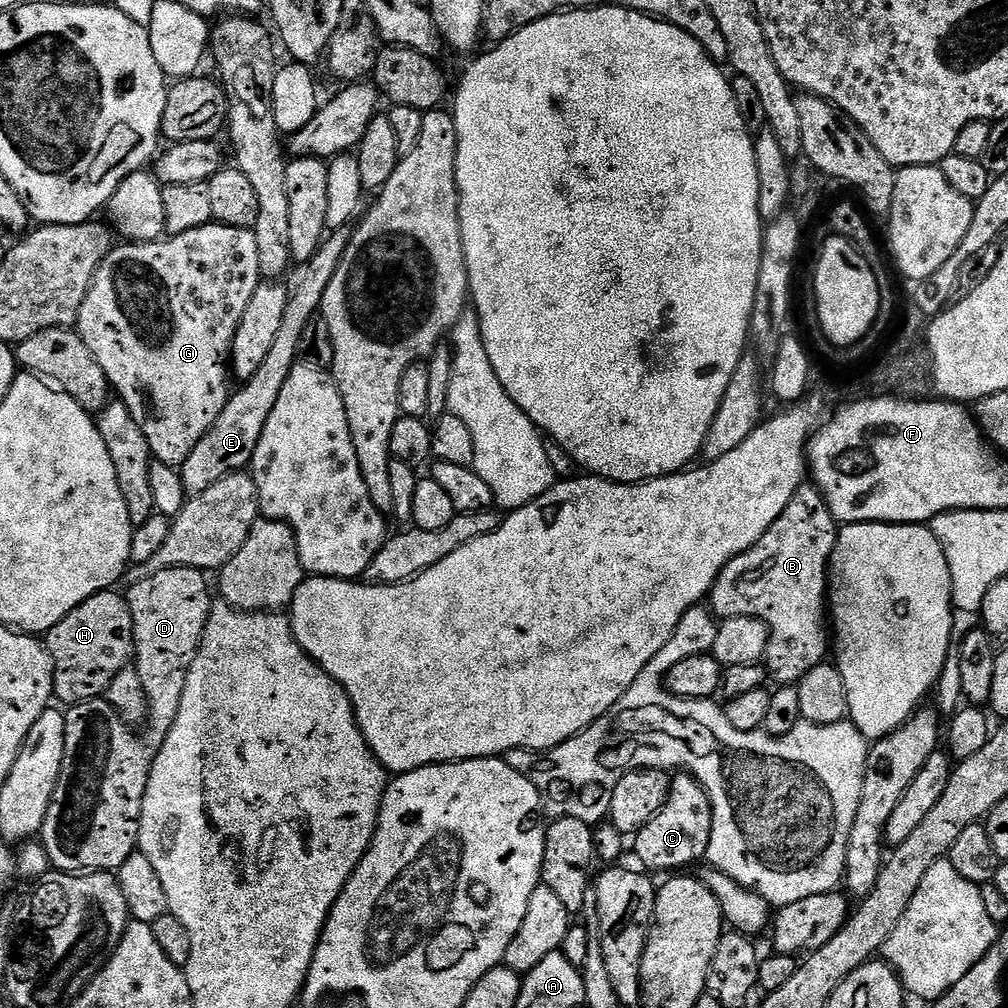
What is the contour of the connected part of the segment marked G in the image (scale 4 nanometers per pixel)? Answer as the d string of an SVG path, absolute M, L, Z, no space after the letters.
M213 222L198 226L194 230L186 230L177 236L169 235L167 238L144 243L124 242L120 245L113 247L96 271L96 277L92 279L90 290L82 302L82 310L80 317L76 319L75 327L86 342L90 354L94 354L98 366L102 366L115 395L128 407L130 414L134 414L134 422L142 426L142 434L146 434L146 442L150 442L153 457L159 463L179 466L184 463L190 450L198 446L202 434L206 434L206 430L214 426L218 414L222 414L230 395L228 380L230 381L230 357L234 334L242 322L242 314L246 314L246 306L250 306L250 298L254 298L254 290L262 282L256 234L252 228L235 228L229 224Z

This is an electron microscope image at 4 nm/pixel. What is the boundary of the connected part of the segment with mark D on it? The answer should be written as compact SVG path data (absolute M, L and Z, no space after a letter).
M167 568L161 572L154 572L148 575L144 580L131 585L126 592L126 599L129 608L132 609L132 621L134 622L135 634L135 656L134 667L139 670L139 676L142 678L143 689L146 690L148 704L148 718L145 720L143 734L135 736L133 725L124 721L123 716L119 712L115 712L108 705L107 699L87 700L84 704L73 704L67 709L64 721L66 722L66 754L62 762L62 774L58 778L58 786L54 790L54 798L50 802L50 810L46 810L46 818L44 825L40 831L38 840L44 846L44 853L48 855L48 863L57 872L71 872L73 874L83 874L86 872L112 872L118 870L122 866L122 862L126 862L126 858L130 858L132 853L137 851L140 843L140 815L142 814L142 802L146 794L146 786L148 785L148 775L152 769L152 762L155 760L161 745L168 737L170 729L173 728L174 718L178 716L178 710L181 708L182 690L185 689L185 680L188 677L189 666L196 657L196 652L200 646L201 638L204 636L205 624L208 621L211 607L214 603L214 597L208 593L207 576L198 568Z

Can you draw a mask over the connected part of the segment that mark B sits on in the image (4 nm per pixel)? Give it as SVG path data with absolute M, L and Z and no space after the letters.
M805 482L794 494L794 498L786 506L784 513L778 518L778 522L774 522L774 526L770 526L770 530L766 530L766 534L762 534L762 538L758 538L758 542L754 542L754 546L750 546L750 550L746 550L742 554L738 554L731 562L720 571L718 578L714 582L710 593L710 607L717 617L729 620L735 616L750 616L755 620L760 620L768 627L768 651L766 653L766 667L770 673L771 679L780 686L795 686L800 683L804 677L814 666L825 663L827 654L830 652L830 632L826 627L826 593L830 587L830 561L832 559L832 551L836 545L838 535L838 522L834 518L834 514L830 510L830 506L824 500L824 494L816 487L815 483Z

